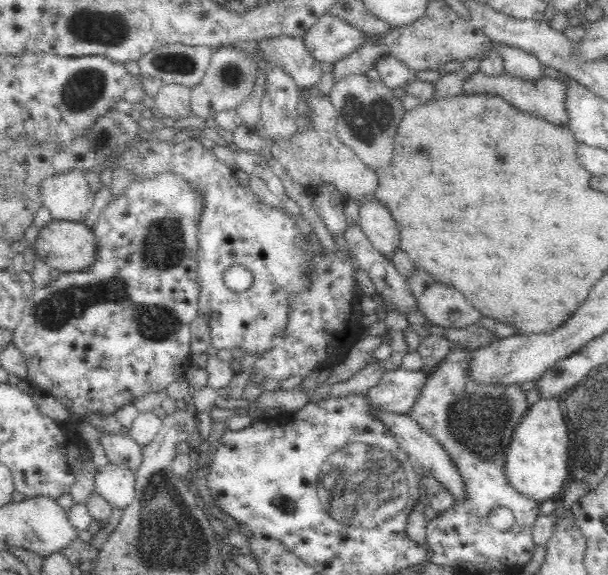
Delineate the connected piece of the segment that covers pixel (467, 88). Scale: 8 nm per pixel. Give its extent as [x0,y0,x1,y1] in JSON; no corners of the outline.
[461,70,567,126]

